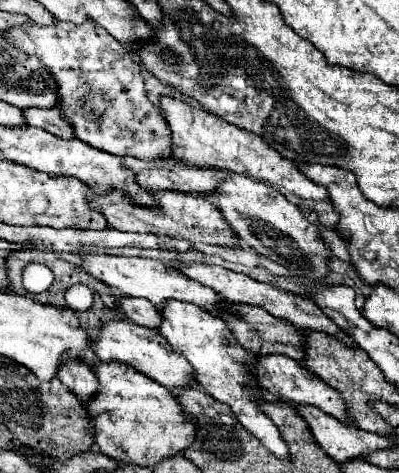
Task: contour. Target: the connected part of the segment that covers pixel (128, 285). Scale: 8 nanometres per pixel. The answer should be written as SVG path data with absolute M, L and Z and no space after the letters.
M80 255L80 259L82 259L80 267L94 279L110 285L114 291L120 291L126 297L148 299L158 309L162 307L164 301L178 299L194 303L206 311L214 311L216 303L222 301L222 297L218 297L218 293L214 293L210 287L190 281L186 275L178 273L178 269L172 269L162 261L142 259L142 257L118 257L118 255Z

